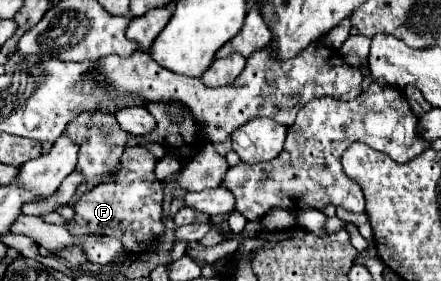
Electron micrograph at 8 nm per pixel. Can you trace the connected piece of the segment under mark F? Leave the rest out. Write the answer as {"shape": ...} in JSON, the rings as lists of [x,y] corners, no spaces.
{"shape":[[[130,146],[120,158],[120,166],[112,178],[102,180],[96,188],[84,194],[74,210],[76,216],[68,224],[68,230],[80,234],[108,234],[122,240],[130,254],[142,254],[146,240],[154,240],[162,234],[162,186],[154,176],[156,158],[142,146]]]}

